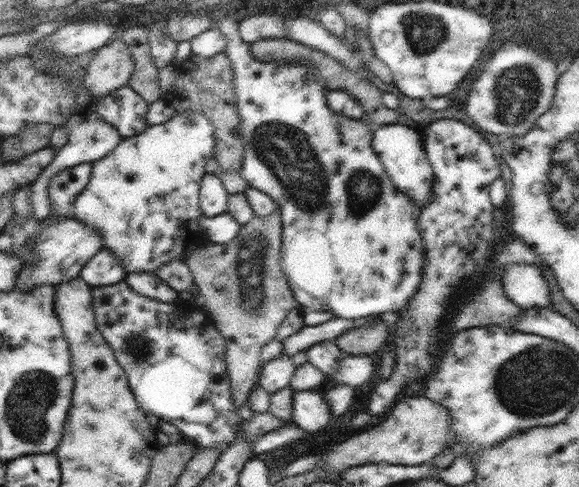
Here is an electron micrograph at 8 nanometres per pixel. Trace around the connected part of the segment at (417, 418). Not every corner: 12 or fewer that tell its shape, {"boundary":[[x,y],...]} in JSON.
{"boundary":[[424,396],[338,442],[316,468],[418,466],[450,442],[450,414]]}

